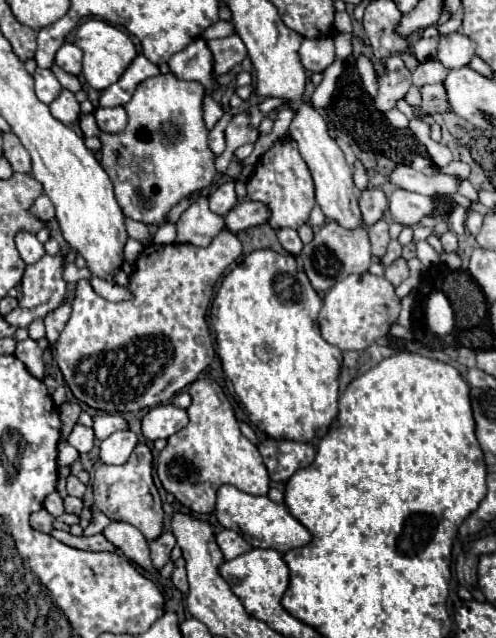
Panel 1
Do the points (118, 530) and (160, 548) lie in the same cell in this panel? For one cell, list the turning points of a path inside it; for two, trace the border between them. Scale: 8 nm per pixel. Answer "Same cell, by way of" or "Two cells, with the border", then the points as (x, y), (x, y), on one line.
Two cells, with the border (150, 542), (150, 558), (157, 571)

